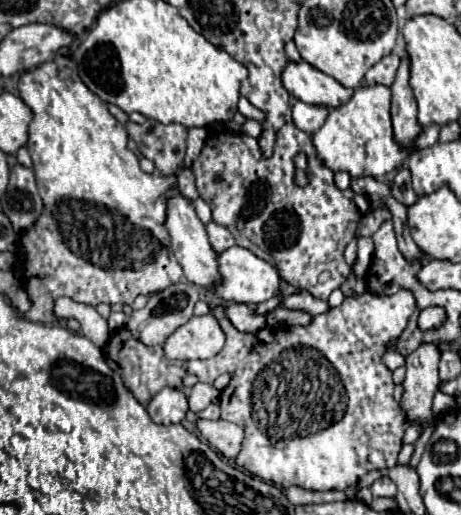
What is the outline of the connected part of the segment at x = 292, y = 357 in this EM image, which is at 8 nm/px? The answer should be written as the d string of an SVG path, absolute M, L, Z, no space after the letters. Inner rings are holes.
M399 290L393 296L371 296L365 292L345 298L341 306L331 308L327 314L315 316L309 326L279 326L271 330L263 328L255 334L241 334L225 318L223 306L217 306L213 314L221 322L227 342L217 356L187 362L187 372L209 384L225 370L233 372L233 380L221 392L221 418L245 430L237 466L275 486L287 488L295 484L313 492L355 488L369 470L391 470L397 466L407 422L399 402L393 398L393 376L381 364L381 356L389 342L405 330L415 308L415 298L409 290Z

